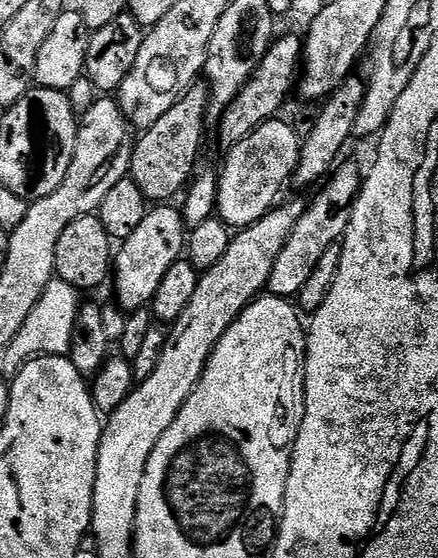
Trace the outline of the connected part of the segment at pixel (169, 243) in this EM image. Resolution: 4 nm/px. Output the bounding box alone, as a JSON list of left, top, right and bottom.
[115,206,187,310]

